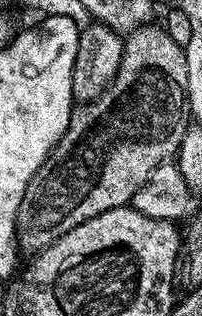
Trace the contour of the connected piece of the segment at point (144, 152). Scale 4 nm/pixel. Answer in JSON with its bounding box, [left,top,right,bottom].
[16,23,186,255]

